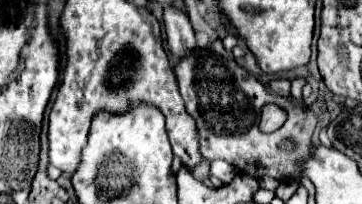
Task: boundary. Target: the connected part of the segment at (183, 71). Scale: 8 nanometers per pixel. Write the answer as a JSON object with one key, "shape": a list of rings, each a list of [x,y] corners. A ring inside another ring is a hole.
{"shape":[[[220,40],[212,42],[206,50],[196,50],[192,56],[180,60],[176,66],[176,78],[180,94],[186,102],[186,110],[198,124],[200,152],[204,158],[226,160],[238,172],[256,180],[270,174],[276,180],[300,182],[298,166],[310,156],[312,134],[318,122],[310,106],[296,102],[294,98],[284,98],[268,92],[262,82],[258,82],[252,74],[236,64]],[[266,102],[272,102],[288,112],[284,126],[272,134],[264,134],[258,128],[260,110]],[[284,138],[292,138],[296,142],[294,152],[278,150],[278,142]]]}

